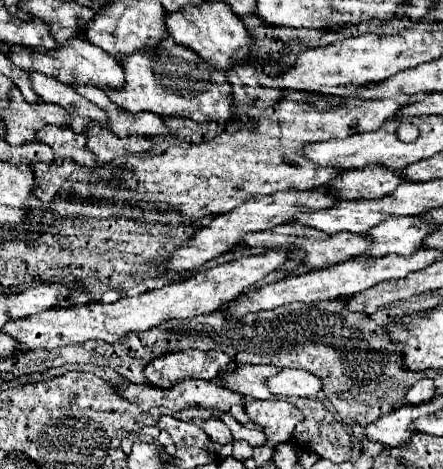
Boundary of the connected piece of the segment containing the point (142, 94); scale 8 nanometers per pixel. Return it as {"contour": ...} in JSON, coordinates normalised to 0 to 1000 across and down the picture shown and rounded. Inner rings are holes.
{"contour":[[[379,79],[366,96],[357,96],[334,113],[271,119],[264,126],[280,147],[284,186],[275,186],[271,194],[244,190],[239,200],[253,217],[284,237],[298,241],[339,237],[361,249],[424,249],[447,262],[488,258],[501,267],[533,254],[524,181],[515,173],[474,173],[474,168],[506,168],[506,156],[483,151],[433,104],[420,104],[415,96],[397,96],[388,79]],[[402,160],[420,160],[420,164],[402,164]]]}

